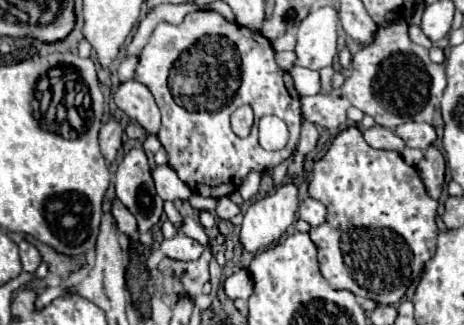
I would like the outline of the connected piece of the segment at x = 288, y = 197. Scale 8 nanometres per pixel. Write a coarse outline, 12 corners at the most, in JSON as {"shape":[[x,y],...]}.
{"shape":[[298,189],[254,201],[240,225],[244,251],[276,243],[294,223]]}

